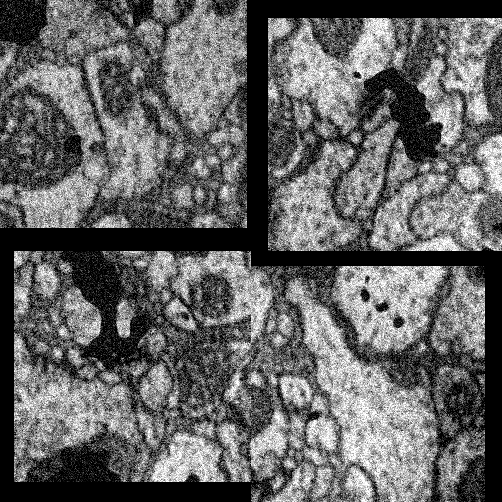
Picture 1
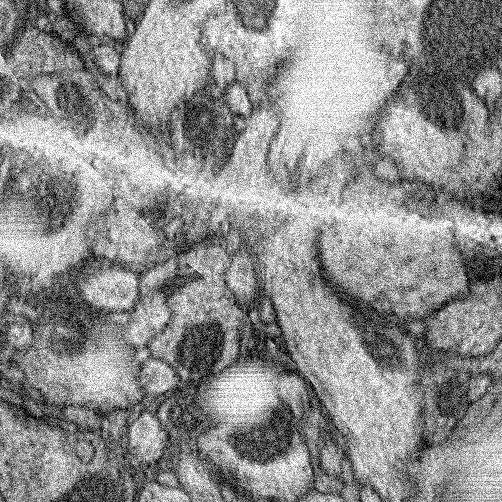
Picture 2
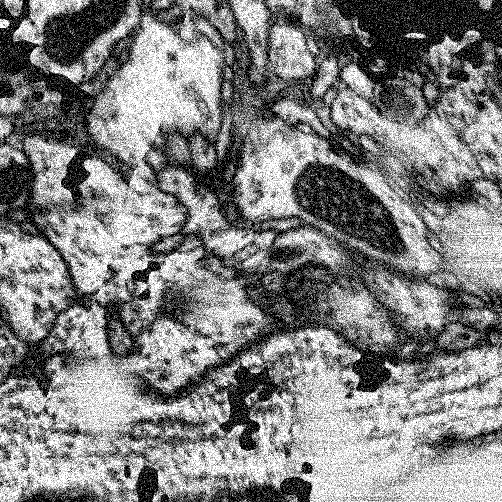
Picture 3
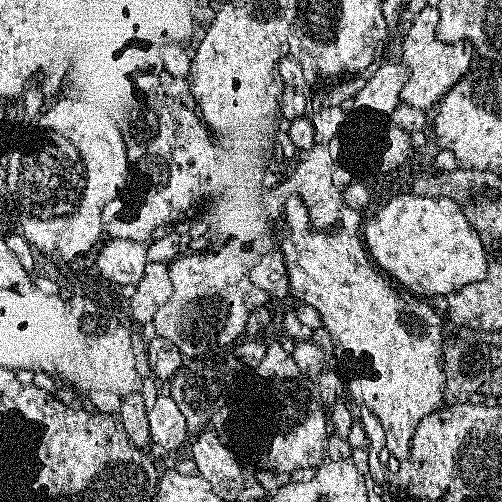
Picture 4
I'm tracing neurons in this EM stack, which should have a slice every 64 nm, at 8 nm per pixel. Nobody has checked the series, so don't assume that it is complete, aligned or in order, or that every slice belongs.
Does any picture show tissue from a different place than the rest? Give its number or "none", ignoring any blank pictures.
3

